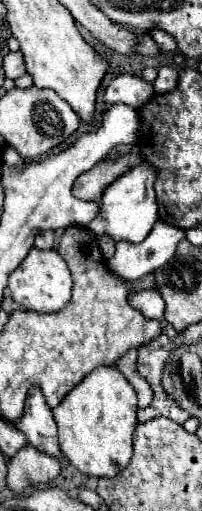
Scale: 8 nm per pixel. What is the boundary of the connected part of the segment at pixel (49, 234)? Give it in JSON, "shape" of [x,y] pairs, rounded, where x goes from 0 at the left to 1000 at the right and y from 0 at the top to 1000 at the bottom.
{"shape":[[[218,452],[218,456],[178,460],[168,483],[188,483],[188,487],[257,487],[267,483],[267,452]]]}

